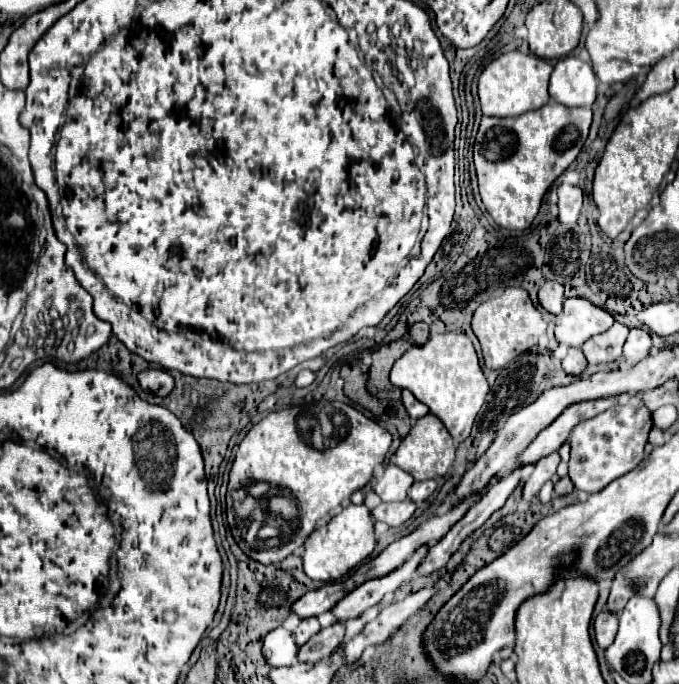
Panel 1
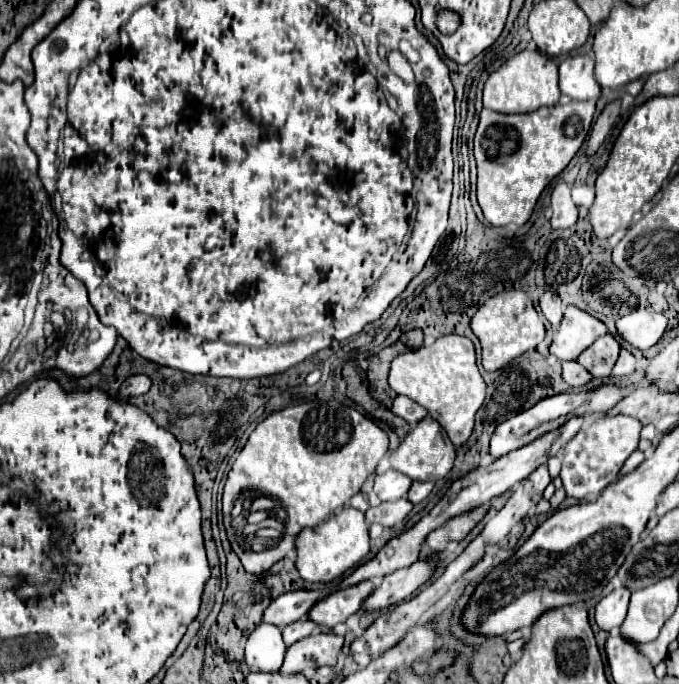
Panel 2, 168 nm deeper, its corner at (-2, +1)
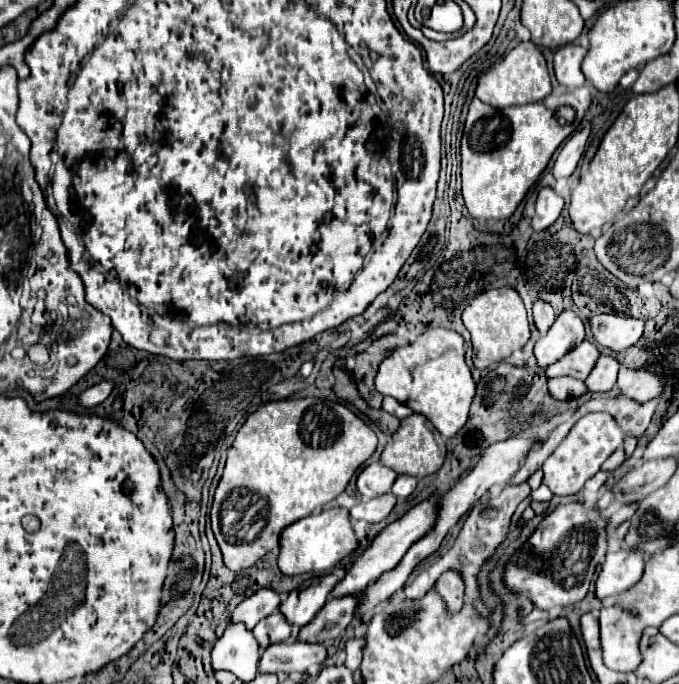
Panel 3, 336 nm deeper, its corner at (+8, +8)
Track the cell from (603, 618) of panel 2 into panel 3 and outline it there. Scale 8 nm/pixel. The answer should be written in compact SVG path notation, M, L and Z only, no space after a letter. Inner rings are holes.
M623 548L615 554L607 554L603 570L595 582L595 594L599 600L613 598L633 588L643 576L643 552Z

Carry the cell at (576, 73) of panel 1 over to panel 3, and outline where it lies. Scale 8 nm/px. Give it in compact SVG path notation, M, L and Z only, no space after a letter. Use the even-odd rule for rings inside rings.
M567 44L561 46L555 52L553 68L555 68L555 78L559 84L567 88L579 88L585 84L585 76L581 72L581 62L585 58L587 50L581 48L579 44Z

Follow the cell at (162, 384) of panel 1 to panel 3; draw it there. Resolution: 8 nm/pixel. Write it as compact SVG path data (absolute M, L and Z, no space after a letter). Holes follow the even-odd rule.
M99 382L95 386L91 386L89 390L85 390L81 396L79 396L79 402L81 406L85 408L93 408L93 406L99 406L109 394L113 392L113 382Z

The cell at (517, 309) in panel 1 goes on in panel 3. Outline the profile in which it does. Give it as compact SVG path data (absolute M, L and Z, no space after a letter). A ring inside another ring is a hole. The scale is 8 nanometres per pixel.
M495 288L480 292L463 310L463 324L471 332L473 364L479 370L509 358L515 350L521 350L531 336L523 300L513 288Z

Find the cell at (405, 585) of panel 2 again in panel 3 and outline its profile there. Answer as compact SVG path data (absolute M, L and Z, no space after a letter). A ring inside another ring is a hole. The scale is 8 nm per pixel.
M351 594L345 598L331 598L323 610L313 618L311 624L303 626L299 632L299 640L327 644L335 640L355 618L359 606L359 594Z

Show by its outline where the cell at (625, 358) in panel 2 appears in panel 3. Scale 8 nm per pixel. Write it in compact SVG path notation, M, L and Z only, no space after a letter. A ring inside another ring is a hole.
M599 356L593 372L585 380L587 390L591 392L609 392L617 382L619 362L613 356Z

